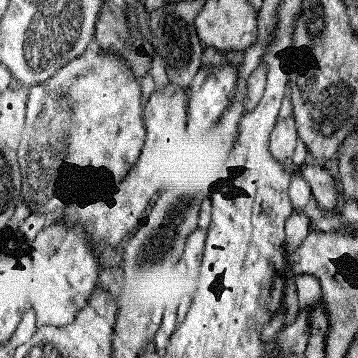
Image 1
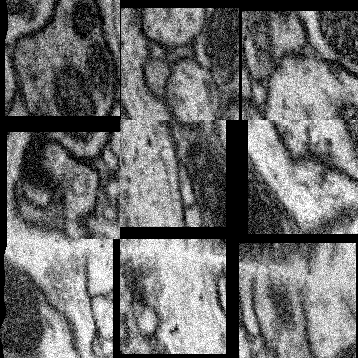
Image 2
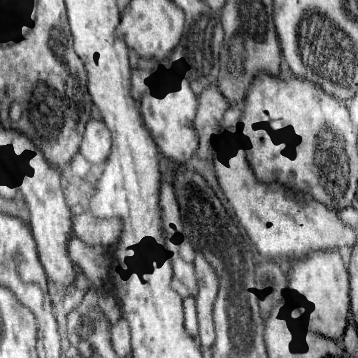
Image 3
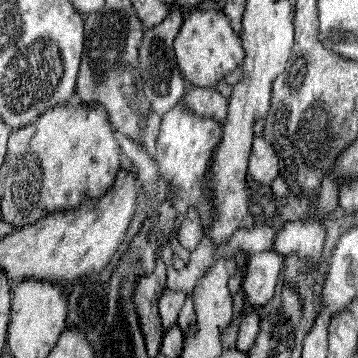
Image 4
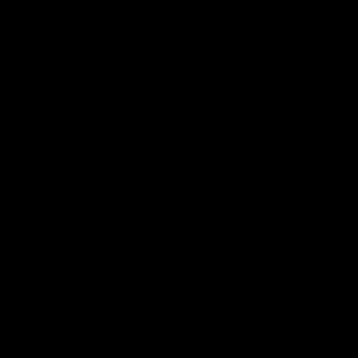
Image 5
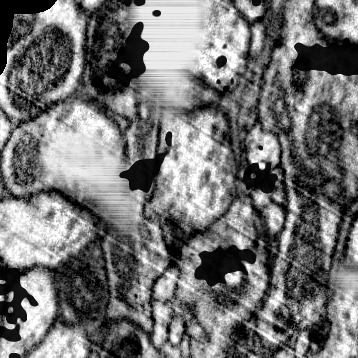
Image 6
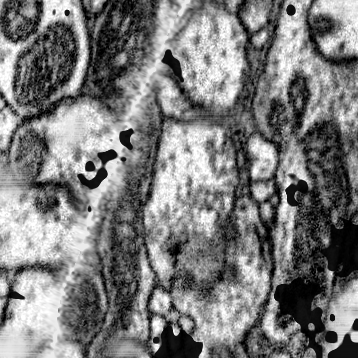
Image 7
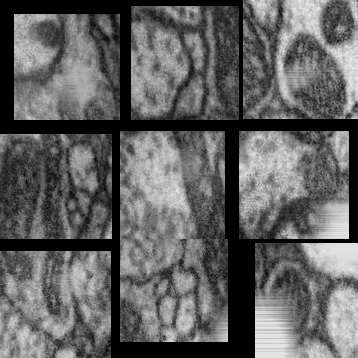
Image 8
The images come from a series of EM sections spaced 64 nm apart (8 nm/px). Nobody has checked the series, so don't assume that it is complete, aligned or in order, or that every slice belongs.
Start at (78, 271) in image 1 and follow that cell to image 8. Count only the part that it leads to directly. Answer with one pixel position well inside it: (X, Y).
(350, 329)

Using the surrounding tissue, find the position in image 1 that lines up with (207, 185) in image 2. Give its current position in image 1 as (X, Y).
(184, 214)

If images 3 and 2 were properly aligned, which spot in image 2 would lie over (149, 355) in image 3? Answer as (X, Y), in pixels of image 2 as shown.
(181, 339)

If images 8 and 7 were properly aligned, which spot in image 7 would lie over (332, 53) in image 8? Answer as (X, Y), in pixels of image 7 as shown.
(31, 46)

